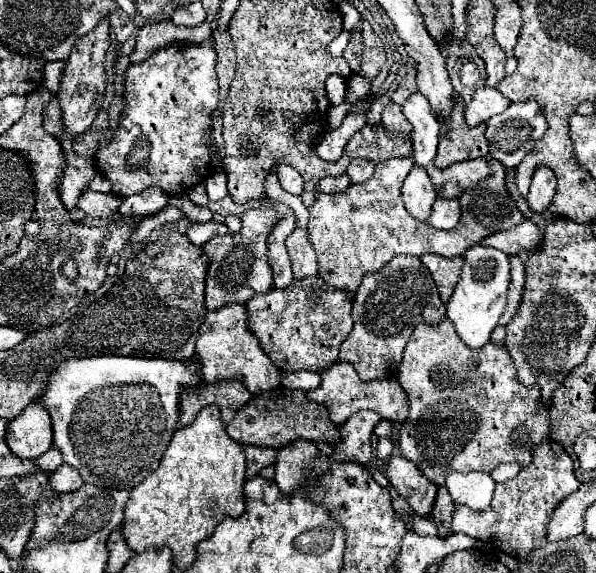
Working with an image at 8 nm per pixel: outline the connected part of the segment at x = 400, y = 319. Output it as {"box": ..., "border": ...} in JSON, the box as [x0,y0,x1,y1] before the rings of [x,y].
{"box":[339,255,445,381],"border":[[[399,255],[381,271],[363,277],[353,297],[353,329],[339,349],[339,361],[351,363],[361,381],[391,379],[397,375],[403,349],[419,323],[437,325],[445,319],[441,301],[431,273],[419,257]]]}

